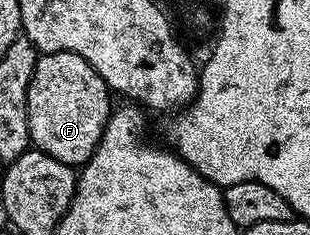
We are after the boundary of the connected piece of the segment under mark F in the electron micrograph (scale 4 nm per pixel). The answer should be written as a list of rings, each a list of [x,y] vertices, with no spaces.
[[[51,53],[41,55],[27,89],[27,113],[29,114],[29,138],[38,151],[45,151],[51,157],[70,165],[83,165],[95,153],[105,132],[111,114],[109,107],[111,92],[99,73],[79,53]]]

